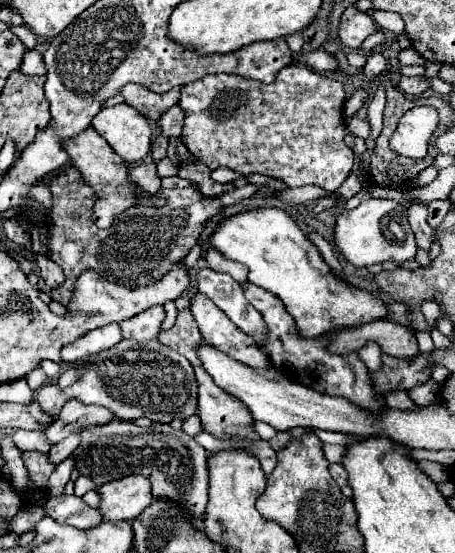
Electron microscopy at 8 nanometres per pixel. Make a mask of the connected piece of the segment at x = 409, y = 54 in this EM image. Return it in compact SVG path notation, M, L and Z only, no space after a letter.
M408 47L408 49L400 51L398 59L400 59L402 65L426 65L426 59L418 51L414 51L414 47Z

